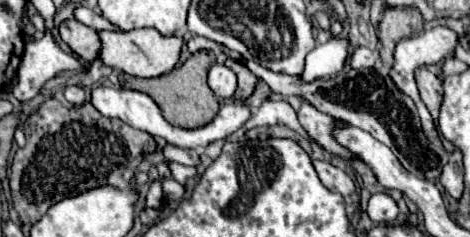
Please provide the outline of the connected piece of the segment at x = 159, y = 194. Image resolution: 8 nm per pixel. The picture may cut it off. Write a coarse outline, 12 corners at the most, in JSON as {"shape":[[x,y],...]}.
{"shape":[[153,180],[147,206],[157,208],[163,200],[161,180]]}

